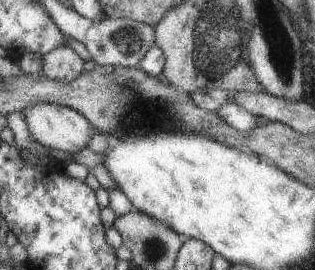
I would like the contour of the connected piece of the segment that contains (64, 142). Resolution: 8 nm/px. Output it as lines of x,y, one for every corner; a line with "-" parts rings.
35,104
21,112
29,135
41,145
73,154
89,146
91,122
73,108

